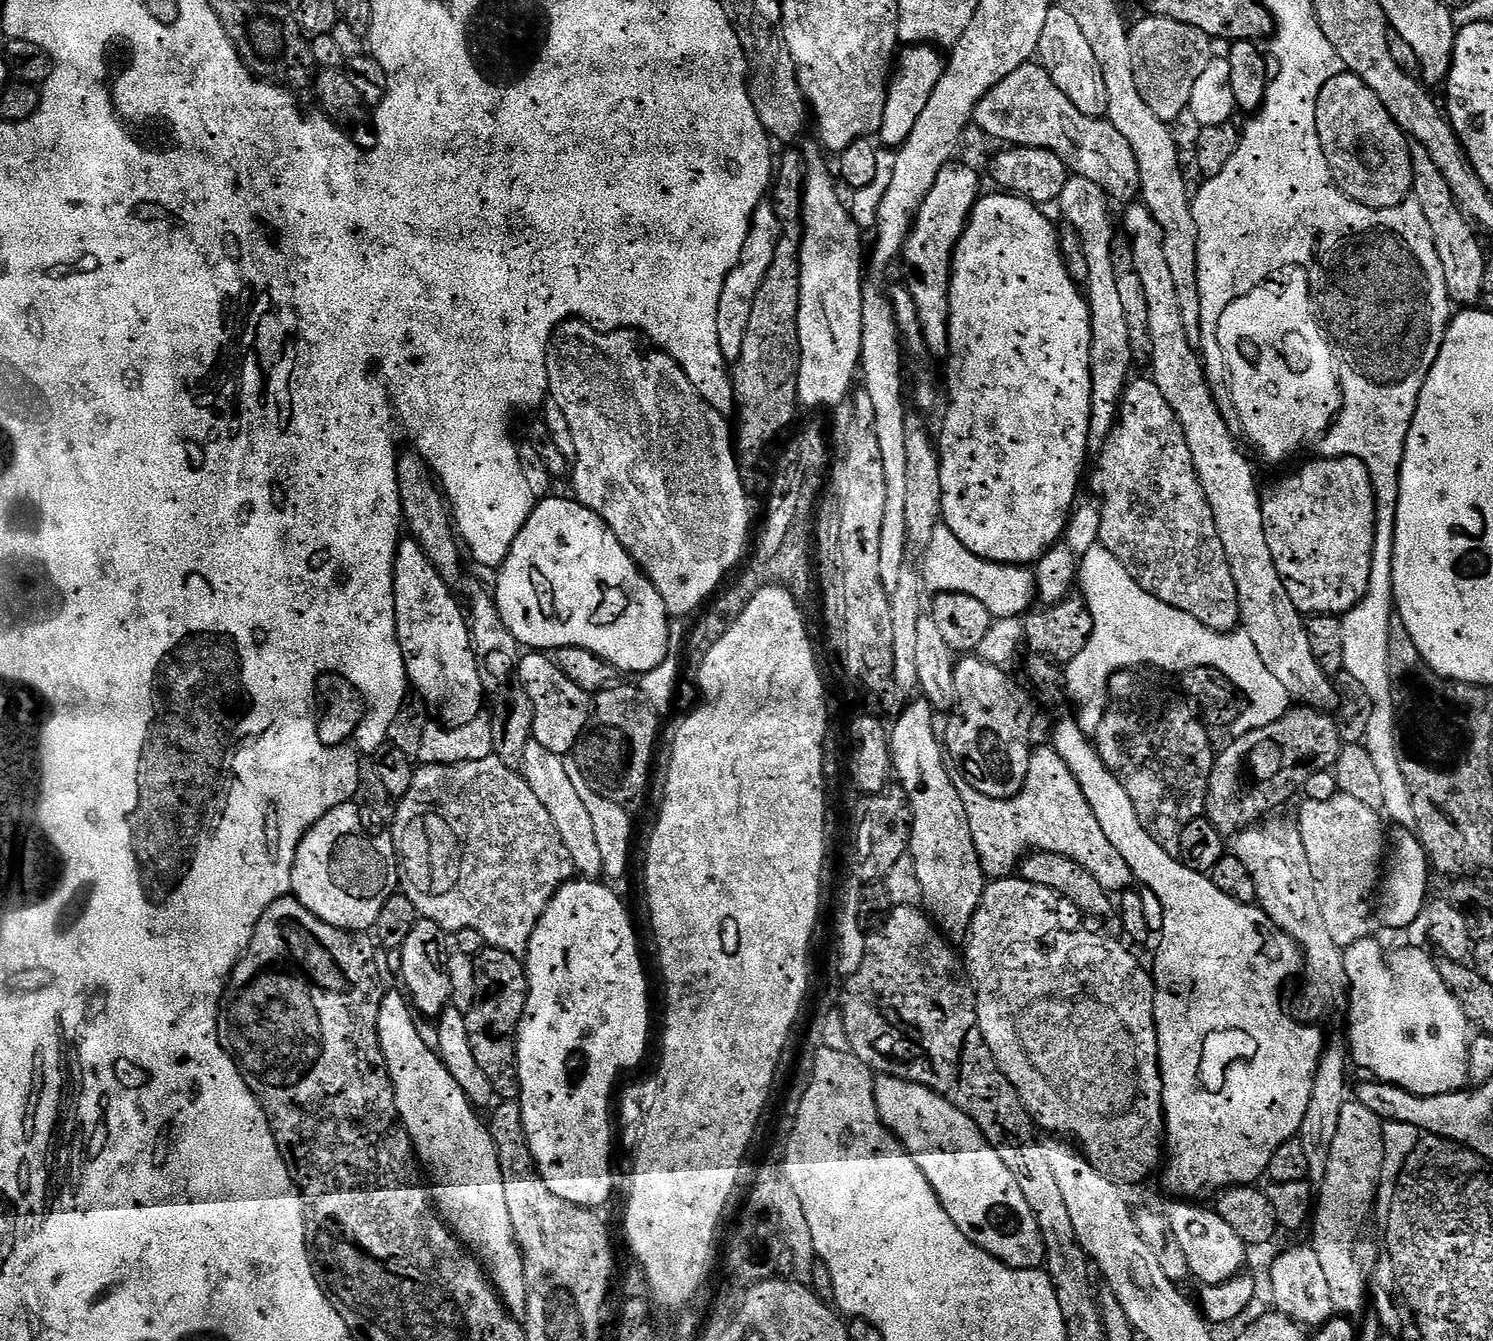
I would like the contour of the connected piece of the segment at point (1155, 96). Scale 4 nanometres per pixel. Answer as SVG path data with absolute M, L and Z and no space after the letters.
M1144 14L1144 17L1128 29L1130 38L1130 62L1134 66L1134 86L1142 94L1142 102L1166 122L1173 122L1188 112L1190 94L1202 70L1210 66L1214 58L1214 41L1202 30L1186 26L1186 22L1174 22L1165 16Z

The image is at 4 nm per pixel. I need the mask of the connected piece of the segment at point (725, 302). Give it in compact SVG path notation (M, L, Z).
M762 202L754 210L746 240L742 246L742 254L734 270L730 270L722 286L722 296L718 298L718 342L722 346L724 359L729 362L736 361L742 354L742 338L746 338L746 326L750 326L750 310L754 306L755 296L758 295L758 286L762 286L762 278L766 270L770 270L770 262L774 262L774 250L779 237L778 216L774 214L771 203Z

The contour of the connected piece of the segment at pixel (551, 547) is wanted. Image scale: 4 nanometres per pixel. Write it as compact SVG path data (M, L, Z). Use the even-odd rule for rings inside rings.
M552 494L541 499L533 507L532 513L530 513L527 522L524 523L518 534L518 538L514 538L514 542L508 551L508 557L505 558L504 563L500 565L495 573L495 576L497 576L494 595L498 610L502 614L502 622L506 622L510 634L514 634L516 641L525 649L545 648L545 650L551 650L562 646L582 646L582 650L590 650L594 654L598 654L598 658L602 658L621 673L636 672L635 674L643 674L654 670L654 666L658 666L670 654L668 647L670 617L662 598L658 594L658 590L654 590L654 586L644 577L639 566L630 558L630 554L626 554L622 542L618 542L618 538L614 538L614 534L606 526L606 522L602 522L602 518L598 513L582 506L580 501L575 498L563 500L562 497L556 495Z

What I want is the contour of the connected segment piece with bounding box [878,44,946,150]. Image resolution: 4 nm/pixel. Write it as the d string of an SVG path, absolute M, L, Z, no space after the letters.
M910 44L899 49L894 60L894 67L890 73L888 81L888 101L886 110L882 110L882 126L878 133L878 140L881 145L899 149L902 143L903 126L911 126L916 121L916 116L926 110L926 102L930 102L930 94L934 94L934 86L944 73L945 57L933 45L930 44Z

